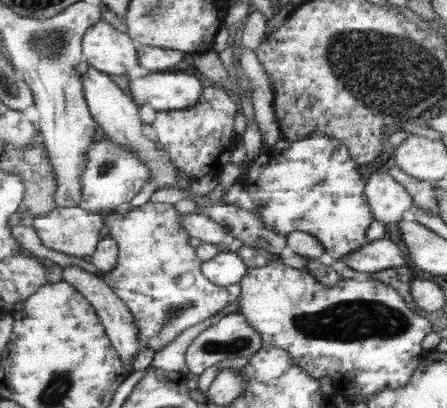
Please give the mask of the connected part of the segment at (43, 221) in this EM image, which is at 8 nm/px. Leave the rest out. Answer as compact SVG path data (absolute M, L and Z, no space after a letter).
M58 207L51 213L36 216L33 220L33 226L38 230L38 236L46 247L83 259L89 259L98 249L102 237L100 231L104 225L106 221L103 215L94 214L80 207Z

